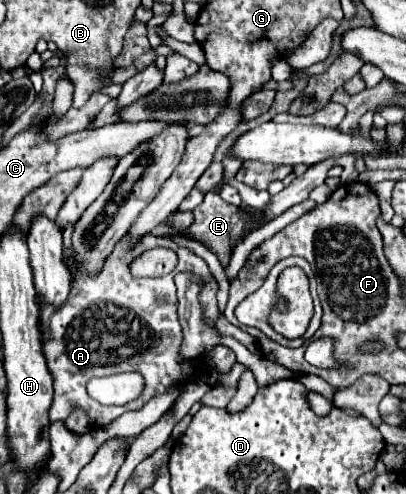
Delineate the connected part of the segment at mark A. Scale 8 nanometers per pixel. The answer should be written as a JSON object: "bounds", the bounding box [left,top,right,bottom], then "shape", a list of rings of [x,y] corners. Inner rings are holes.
{"bounds":[37,237,221,427],"shape":[[[123,237],[119,245],[115,245],[111,257],[107,257],[103,273],[95,273],[95,277],[87,277],[87,273],[73,275],[71,293],[65,305],[59,309],[37,297],[43,355],[47,359],[47,367],[51,367],[55,387],[49,421],[65,421],[75,409],[83,409],[91,421],[91,427],[109,425],[125,411],[139,409],[149,399],[169,393],[173,385],[187,383],[193,377],[193,369],[209,367],[207,359],[197,357],[189,361],[179,353],[183,329],[177,317],[177,293],[173,281],[177,269],[203,277],[203,293],[199,293],[199,303],[203,305],[203,321],[211,325],[215,319],[213,313],[221,313],[217,305],[219,283],[201,257],[185,247],[175,245],[169,237],[141,237],[139,243],[135,243],[135,249],[127,249],[127,237]],[[149,245],[163,245],[173,249],[179,257],[179,265],[169,275],[157,279],[133,279],[129,275],[129,263],[133,257],[139,257],[143,251],[147,251]],[[125,371],[139,371],[147,379],[147,389],[137,401],[131,401],[123,407],[103,407],[95,399],[87,397],[85,385],[91,377],[109,377],[113,373]]]}

